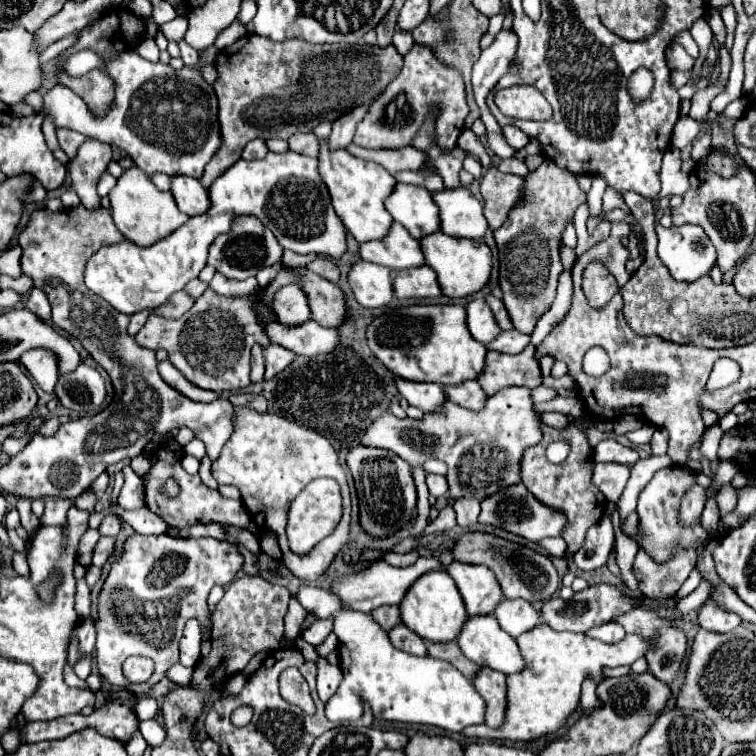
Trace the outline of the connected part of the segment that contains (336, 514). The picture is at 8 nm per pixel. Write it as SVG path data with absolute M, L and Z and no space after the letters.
M317 478L309 483L301 495L289 507L287 515L287 539L293 553L309 553L321 539L325 539L341 519L341 493L337 481L331 478Z

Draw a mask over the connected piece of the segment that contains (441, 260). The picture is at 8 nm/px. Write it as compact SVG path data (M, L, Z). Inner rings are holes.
M437 231L433 235L425 235L425 239L421 239L419 243L425 251L425 265L429 265L437 273L437 281L443 295L453 299L467 297L487 285L491 273L491 251L483 241L457 239Z

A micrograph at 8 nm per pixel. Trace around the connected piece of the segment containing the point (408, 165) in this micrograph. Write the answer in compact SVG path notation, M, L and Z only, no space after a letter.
M351 143L349 153L361 159L369 159L375 161L379 165L383 165L391 175L397 175L401 171L415 171L423 165L425 155L413 147L401 147L401 149L385 149L385 151L373 151L373 149L365 149L359 147L355 143Z

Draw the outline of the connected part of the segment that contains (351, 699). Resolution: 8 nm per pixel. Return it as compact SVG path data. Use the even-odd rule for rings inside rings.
M301 585L295 597L303 608L312 612L315 617L335 617L333 633L339 639L337 651L343 681L337 693L329 699L329 703L325 703L325 713L329 721L359 719L363 715L363 707L359 701L361 697L371 705L375 719L435 725L453 733L463 731L467 725L483 723L483 697L475 691L473 683L465 679L451 663L445 663L443 659L433 659L431 655L415 657L395 649L387 641L387 631L381 629L369 613L341 609L339 599L321 587Z

